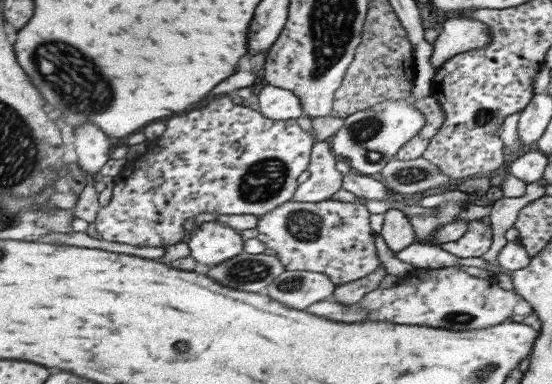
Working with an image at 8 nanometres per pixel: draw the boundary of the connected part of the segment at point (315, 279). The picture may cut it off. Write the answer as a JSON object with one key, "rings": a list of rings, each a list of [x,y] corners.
{"rings":[[[297,270],[285,271],[261,294],[275,298],[289,308],[307,310],[323,298],[331,300],[337,288],[328,274]]]}

